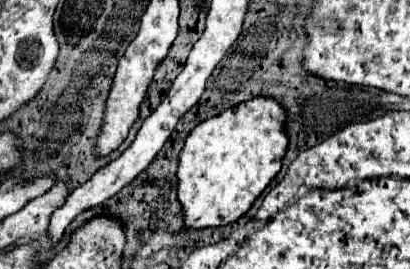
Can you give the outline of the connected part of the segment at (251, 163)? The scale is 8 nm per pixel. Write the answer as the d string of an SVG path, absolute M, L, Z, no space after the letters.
M256 96L254 100L246 100L234 108L224 110L218 116L200 122L190 132L182 148L178 166L178 200L184 208L186 228L226 226L248 212L254 200L264 192L264 188L276 178L276 174L282 168L282 160L288 150L286 122L288 112L276 98Z

